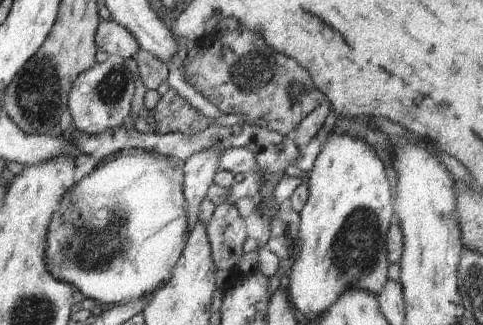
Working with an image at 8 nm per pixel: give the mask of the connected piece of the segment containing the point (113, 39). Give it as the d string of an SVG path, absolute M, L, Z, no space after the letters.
M103 21L97 27L95 41L111 58L131 63L140 51L136 38L121 24Z

